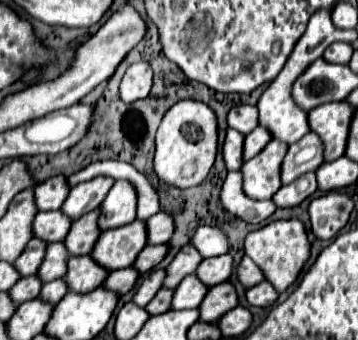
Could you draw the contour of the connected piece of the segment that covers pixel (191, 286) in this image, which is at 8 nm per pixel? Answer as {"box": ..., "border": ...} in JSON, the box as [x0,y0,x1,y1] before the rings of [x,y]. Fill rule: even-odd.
{"box":[174,276,208,310],"border":[[[186,276],[182,284],[174,290],[174,310],[184,310],[184,308],[198,308],[208,292],[208,286],[202,284],[196,276]]]}

